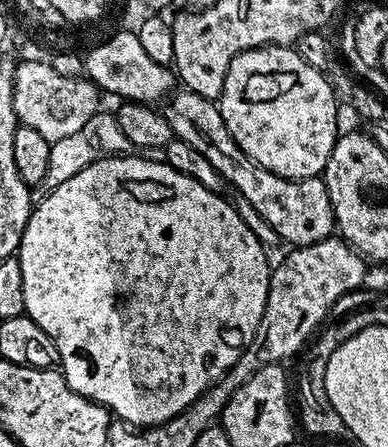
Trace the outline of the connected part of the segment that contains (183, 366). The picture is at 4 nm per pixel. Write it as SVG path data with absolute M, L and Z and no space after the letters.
M139 154L116 155L96 161L52 189L31 211L16 255L18 272L22 275L25 315L30 316L32 322L36 322L36 326L40 326L44 334L48 334L48 338L52 338L58 351L60 371L68 386L76 390L76 394L103 404L117 419L119 416L126 423L123 425L138 430L176 418L189 404L196 402L200 394L208 391L215 380L225 376L226 371L252 342L260 326L272 271L271 261L266 261L267 249L245 225L231 201L222 192L208 190L208 186L200 186L196 178L176 170L172 165L148 162Z

